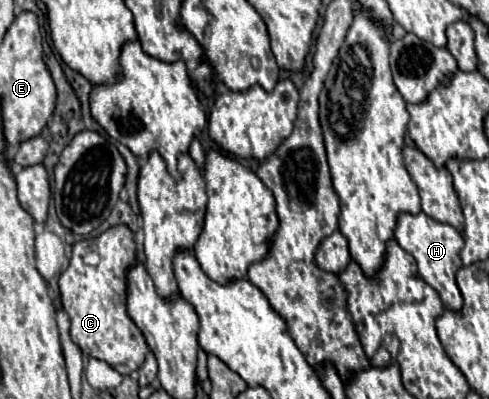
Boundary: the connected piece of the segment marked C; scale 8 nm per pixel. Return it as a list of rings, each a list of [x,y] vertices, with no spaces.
[[[126,225],[110,227],[98,237],[72,247],[68,269],[60,275],[62,307],[70,315],[70,337],[84,355],[106,361],[122,375],[138,371],[148,353],[142,331],[126,313],[126,269],[136,261],[134,235]]]

